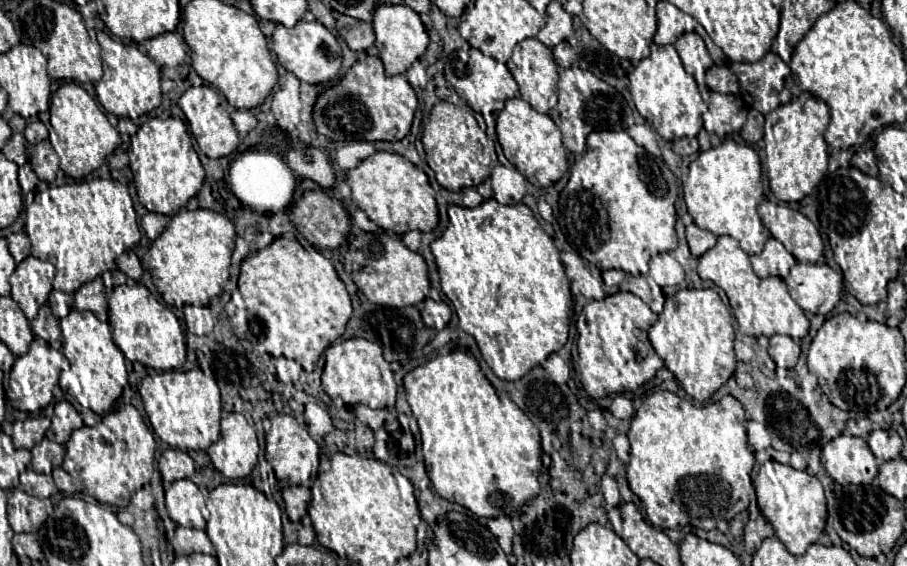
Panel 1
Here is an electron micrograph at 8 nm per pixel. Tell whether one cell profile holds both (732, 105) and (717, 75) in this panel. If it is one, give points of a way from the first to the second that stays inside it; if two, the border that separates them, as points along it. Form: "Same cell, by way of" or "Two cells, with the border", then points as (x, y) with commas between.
Two cells, with the border (704, 87), (714, 92), (719, 92), (720, 94), (739, 95)

